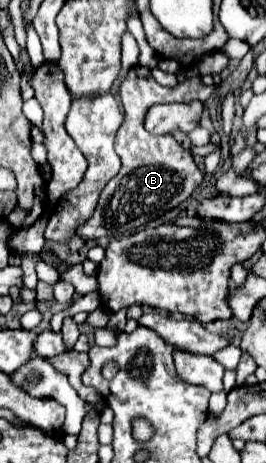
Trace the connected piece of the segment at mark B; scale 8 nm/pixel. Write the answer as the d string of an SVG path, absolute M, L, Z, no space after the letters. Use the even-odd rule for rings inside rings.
M133 67L121 83L121 101L125 107L125 121L115 137L115 151L121 157L121 171L107 183L101 193L99 205L93 217L77 229L77 235L85 241L101 239L101 237L119 237L129 235L145 227L149 221L161 217L163 213L181 205L203 181L203 173L193 161L191 151L183 149L175 139L167 139L165 135L151 135L145 131L143 121L145 113L151 105L169 103L189 103L189 101L207 101L215 87L207 87L195 79L187 79L175 87L159 85L147 67ZM107 199L107 201L105 201Z

